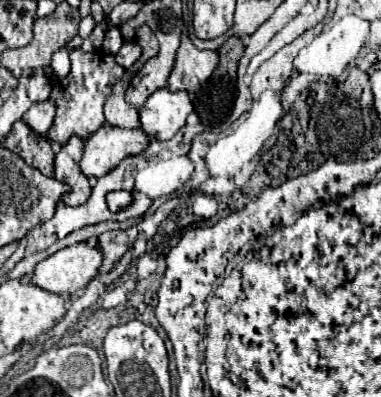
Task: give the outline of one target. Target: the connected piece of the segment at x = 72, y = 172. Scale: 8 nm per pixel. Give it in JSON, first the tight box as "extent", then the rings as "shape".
{"extent":[56,137,92,205],"shape":[[[72,137],[56,155],[56,179],[70,185],[72,191],[68,195],[62,197],[62,201],[66,205],[82,205],[84,201],[88,201],[92,187],[88,183],[88,177],[80,171],[80,159],[82,159],[82,149],[84,149],[84,141],[80,137]]]}

